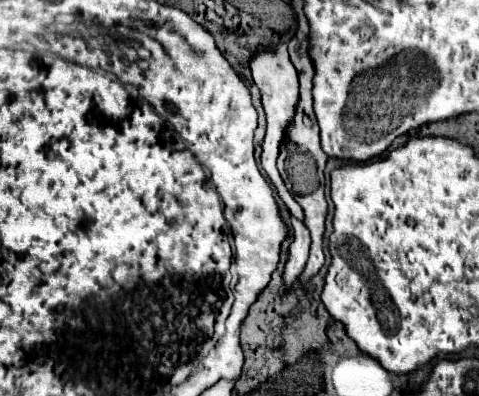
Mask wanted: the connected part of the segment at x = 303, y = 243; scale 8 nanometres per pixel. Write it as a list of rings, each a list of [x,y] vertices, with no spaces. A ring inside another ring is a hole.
[[[290,217],[290,225],[292,225],[292,243],[288,249],[288,259],[284,269],[286,285],[292,285],[298,279],[298,275],[304,271],[304,265],[308,261],[308,249],[310,249],[310,235],[306,225],[296,217]]]

